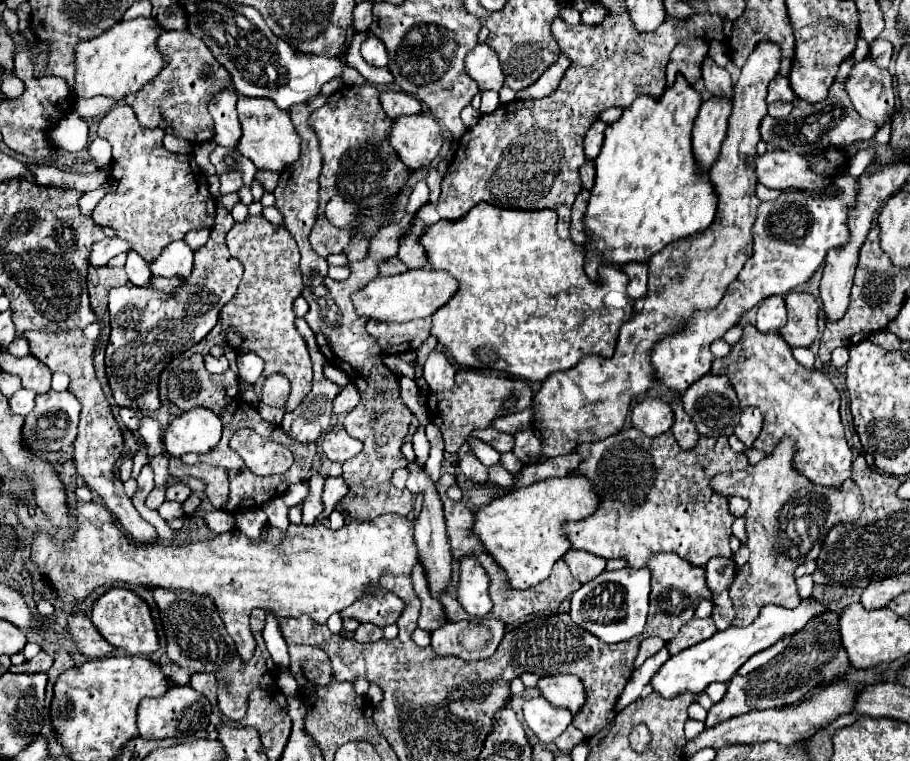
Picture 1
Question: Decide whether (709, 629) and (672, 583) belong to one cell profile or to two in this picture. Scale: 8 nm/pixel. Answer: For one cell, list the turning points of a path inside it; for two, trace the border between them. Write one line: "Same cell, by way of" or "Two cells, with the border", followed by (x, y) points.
Two cells, with the border (666, 641), (672, 640), (677, 635), (677, 632), (694, 616)

